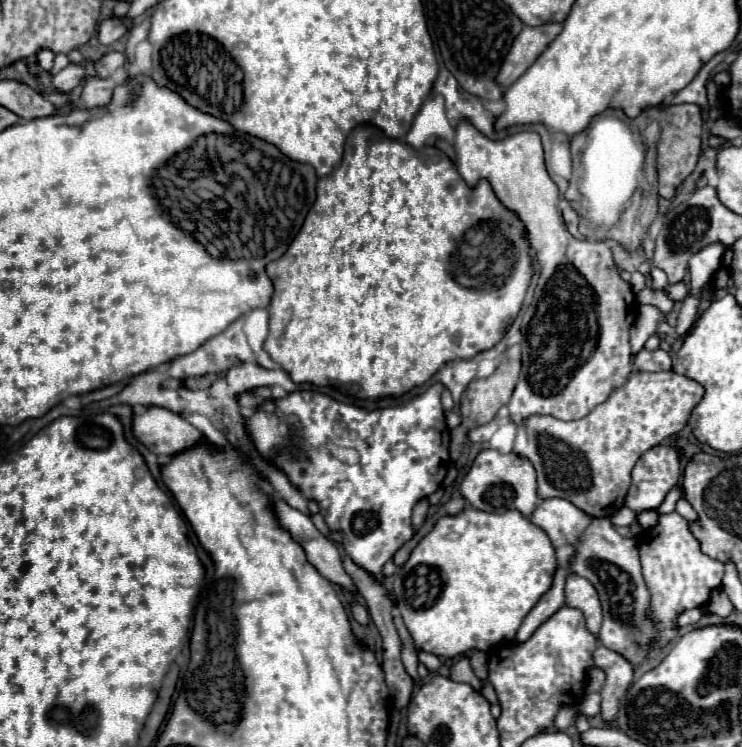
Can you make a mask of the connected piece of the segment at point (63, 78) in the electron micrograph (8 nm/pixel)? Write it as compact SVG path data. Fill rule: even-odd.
M67 65L63 71L59 71L57 75L53 75L53 87L61 93L69 93L73 91L77 85L81 85L81 81L85 79L85 69L79 65Z

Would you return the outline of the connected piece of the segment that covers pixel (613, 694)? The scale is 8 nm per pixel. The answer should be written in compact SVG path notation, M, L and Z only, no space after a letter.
M595 651L593 661L607 675L605 685L601 687L601 715L607 721L613 721L619 711L619 701L633 681L635 667L617 651Z

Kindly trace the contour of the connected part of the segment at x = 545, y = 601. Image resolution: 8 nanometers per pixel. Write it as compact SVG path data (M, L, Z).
M561 567L557 569L551 589L539 599L539 603L523 619L523 623L515 635L515 643L525 643L543 621L547 621L555 611L559 611L559 607L563 607L563 587L565 587L567 575L569 575L567 569L561 569Z

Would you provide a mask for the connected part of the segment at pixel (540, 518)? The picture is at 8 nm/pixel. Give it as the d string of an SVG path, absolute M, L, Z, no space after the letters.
M559 497L543 499L531 515L531 521L547 533L555 547L573 545L591 519L591 515L575 507L571 501Z

